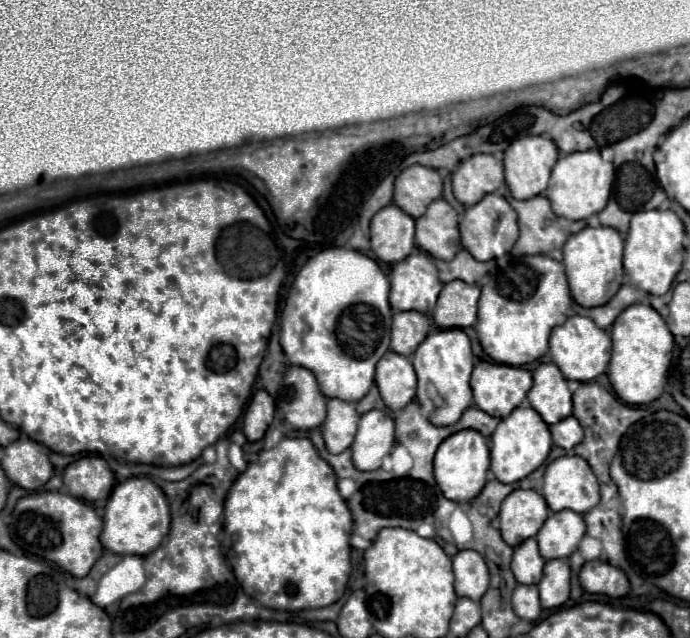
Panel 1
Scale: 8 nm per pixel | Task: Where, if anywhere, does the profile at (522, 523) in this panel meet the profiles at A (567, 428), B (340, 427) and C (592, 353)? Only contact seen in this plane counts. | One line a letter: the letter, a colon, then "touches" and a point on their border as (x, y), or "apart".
A: apart
B: apart
C: apart

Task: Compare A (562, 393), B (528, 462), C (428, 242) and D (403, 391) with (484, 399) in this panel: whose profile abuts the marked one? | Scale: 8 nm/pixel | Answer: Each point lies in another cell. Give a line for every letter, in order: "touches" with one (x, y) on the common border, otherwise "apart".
A: touches (530, 386)
B: touches (510, 412)
C: apart
D: apart

